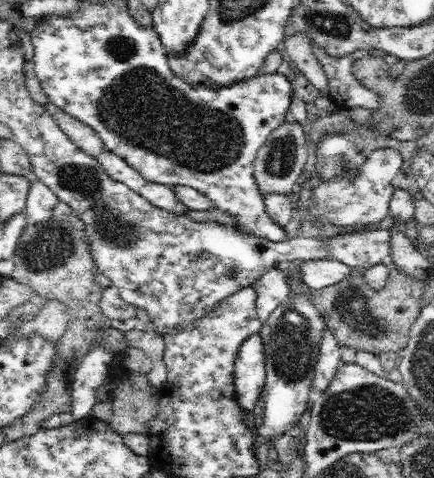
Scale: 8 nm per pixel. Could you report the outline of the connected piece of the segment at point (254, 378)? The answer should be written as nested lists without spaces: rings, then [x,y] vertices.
[[[259,333],[241,344],[234,365],[236,400],[248,414],[259,409],[266,384],[266,365],[263,341]]]

